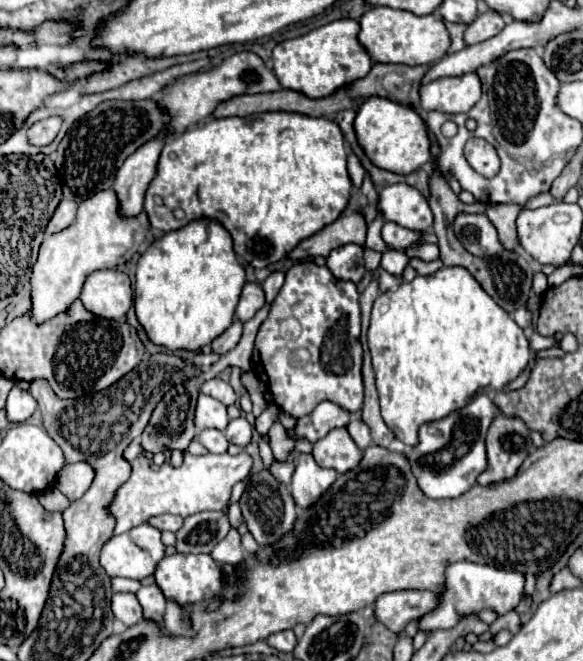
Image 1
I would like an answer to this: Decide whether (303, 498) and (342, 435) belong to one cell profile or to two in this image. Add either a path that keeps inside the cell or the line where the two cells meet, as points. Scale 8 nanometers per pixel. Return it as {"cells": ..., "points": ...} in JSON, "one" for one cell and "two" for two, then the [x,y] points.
{"cells":"two","points":[[312,454],[314,456],[314,459],[316,460],[316,463],[318,463],[320,467],[326,469],[333,469],[334,471],[337,471],[339,474]]}

